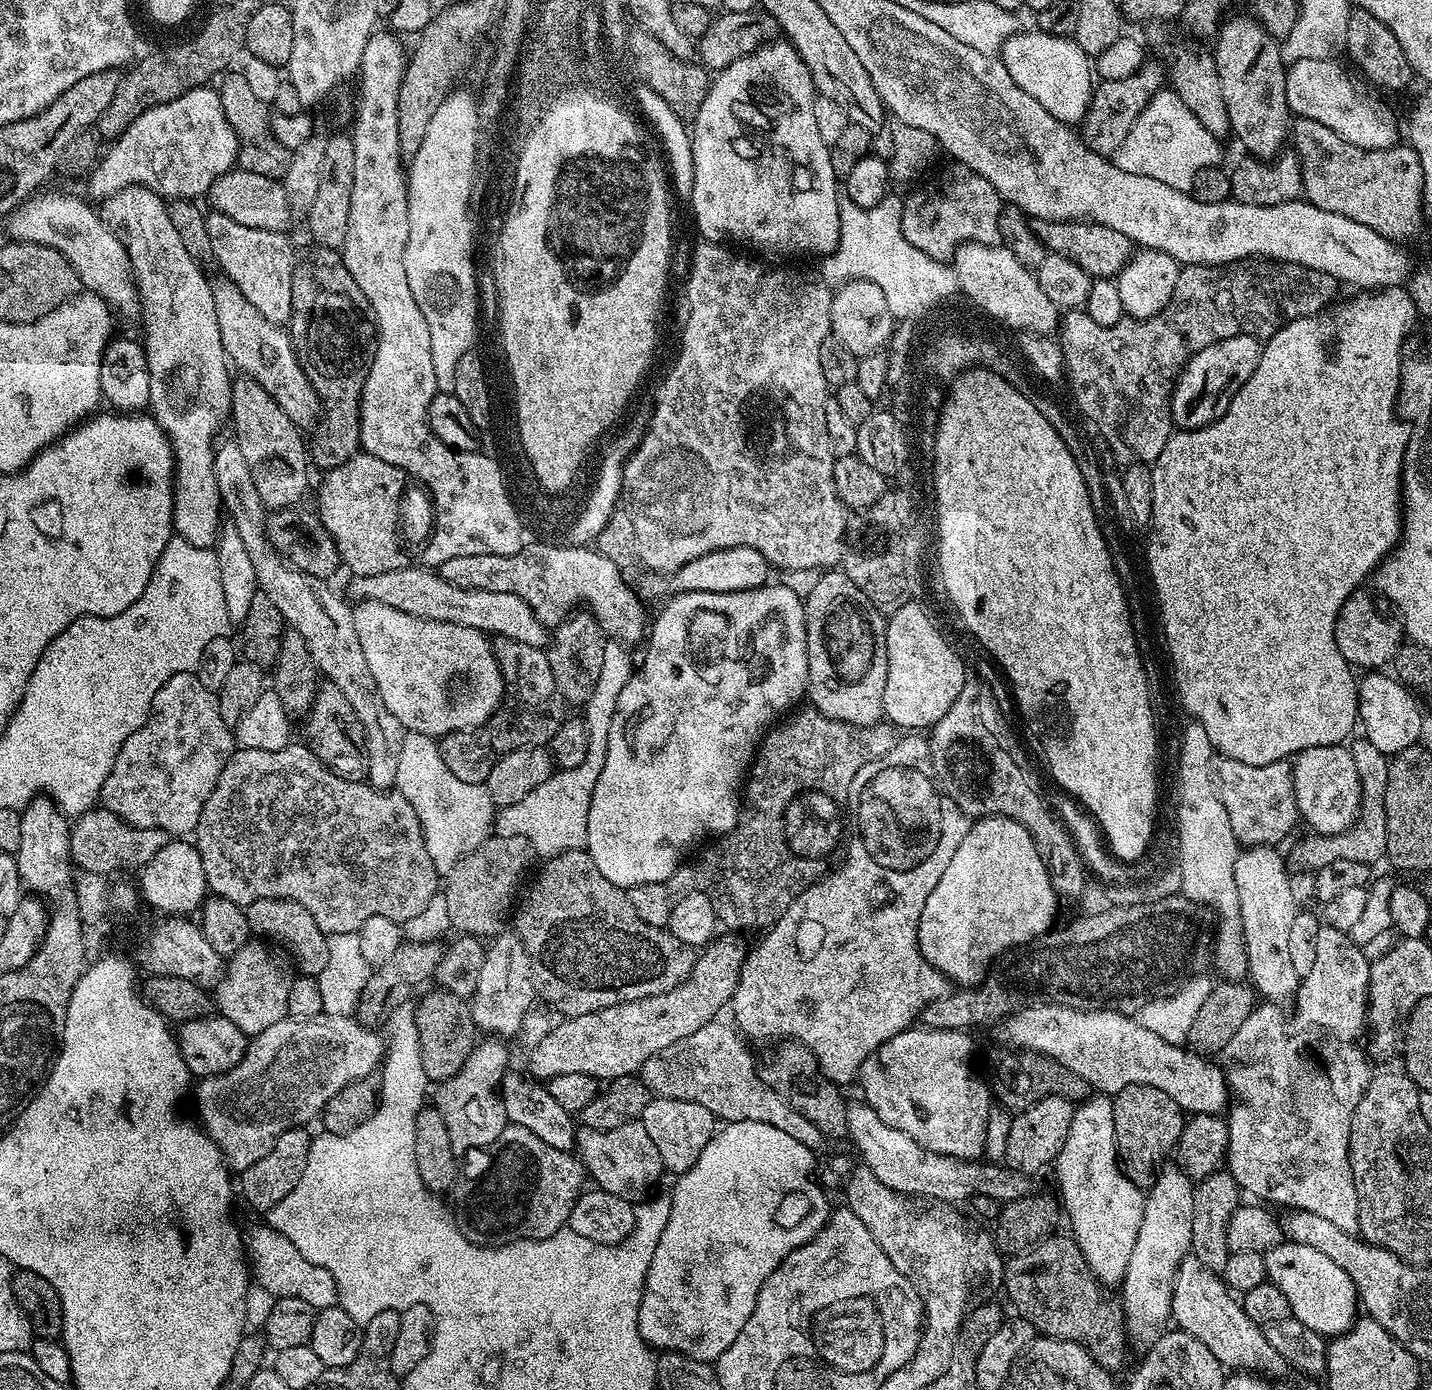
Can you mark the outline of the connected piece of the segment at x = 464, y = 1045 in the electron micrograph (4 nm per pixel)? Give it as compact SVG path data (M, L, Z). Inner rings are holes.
M437 987L420 1001L415 1001L414 1011L418 1026L418 1046L422 1046L422 1070L426 1070L429 1082L443 1082L454 1078L469 1057L470 1050L478 1042L478 1029L472 1021L469 1001L458 994L450 994Z

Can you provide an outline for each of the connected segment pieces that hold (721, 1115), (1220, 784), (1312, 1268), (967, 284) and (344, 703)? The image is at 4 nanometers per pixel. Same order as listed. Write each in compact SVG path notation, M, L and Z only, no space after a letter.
M719 1019L711 1020L700 1030L694 1030L682 1046L672 1044L646 1058L638 1079L648 1087L653 1097L698 1102L698 1106L706 1106L706 1110L724 1122L766 1122L766 1126L774 1126L790 1134L790 1138L798 1138L798 1142L807 1148L819 1150L826 1143L824 1133L814 1126L814 1122L798 1114L794 1106L787 1104L760 1077L757 1061L752 1061L747 1048L749 1045L742 1039L741 1033L731 1023L720 1023Z
M1216 754L1212 758L1212 781L1216 783L1216 793L1220 795L1222 806L1226 806L1230 830L1234 830L1237 845L1279 845L1279 840L1286 839L1291 834L1292 827L1298 824L1292 764L1288 760L1270 762L1266 766L1250 766L1246 762L1238 762L1229 756Z
M1281 1242L1267 1251L1264 1265L1268 1270L1267 1279L1286 1294L1292 1307L1291 1319L1310 1326L1310 1330L1325 1338L1335 1338L1352 1329L1358 1319L1356 1283L1345 1268L1326 1258L1322 1250L1314 1250L1309 1244Z
M961 244L956 249L954 267L967 299L973 305L976 303L986 315L1009 324L1021 333L1033 332L1051 337L1059 329L1061 309L1050 302L1046 294L1042 294L1042 286L1036 281L1035 271L1024 266L1009 247L996 244Z
M324 682L317 687L314 706L309 710L303 724L304 732L308 735L308 739L306 739L307 746L312 749L313 754L316 755L324 765L344 779L363 781L365 777L367 777L368 759L364 753L364 731L362 730L362 722L358 722L358 714L354 710L354 706L350 706L350 701L346 699L346 694L342 694L342 690L338 690L338 686L334 686L330 682Z

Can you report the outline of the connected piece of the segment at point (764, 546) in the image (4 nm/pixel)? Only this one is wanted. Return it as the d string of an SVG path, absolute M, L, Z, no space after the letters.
M722 243L715 250L700 249L687 276L686 299L689 306L682 327L684 341L679 341L671 380L668 380L667 388L663 388L663 396L660 396L655 424L647 430L624 468L622 504L630 514L630 522L634 522L639 563L653 568L656 571L653 573L671 574L686 566L686 562L694 562L694 558L702 558L704 554L727 548L749 548L758 550L758 554L762 554L762 558L766 558L773 569L785 568L788 572L813 571L812 573L835 569L844 559L844 531L848 529L850 512L834 490L836 455L832 449L830 434L826 430L826 402L830 398L830 389L826 378L822 378L822 362L818 358L818 350L822 350L822 342L829 339L832 330L830 306L834 292L829 281L824 278L819 280L812 272L771 268L770 265L763 264L760 260L751 260L740 252L734 257L727 257Z

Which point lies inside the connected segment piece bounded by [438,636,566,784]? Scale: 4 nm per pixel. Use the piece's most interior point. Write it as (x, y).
(532, 708)

